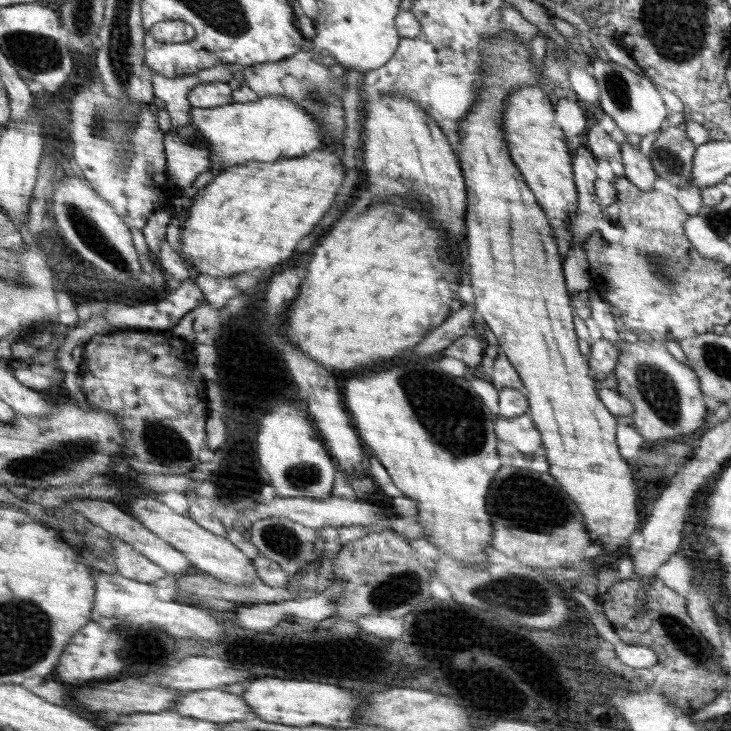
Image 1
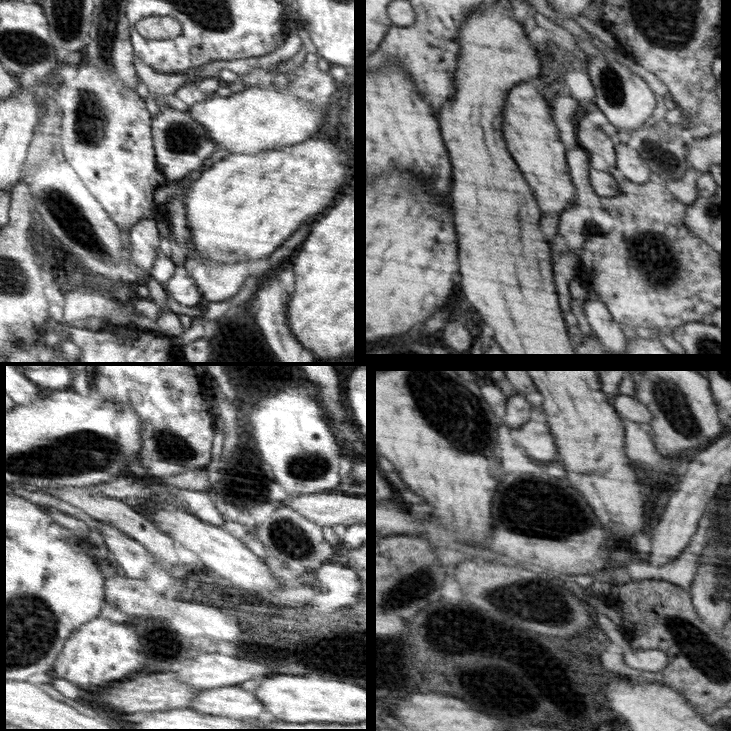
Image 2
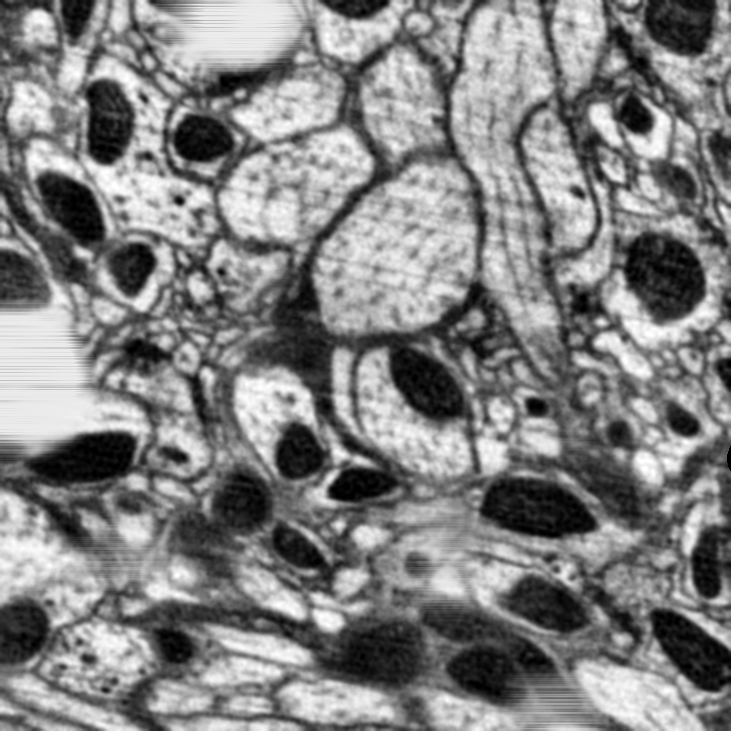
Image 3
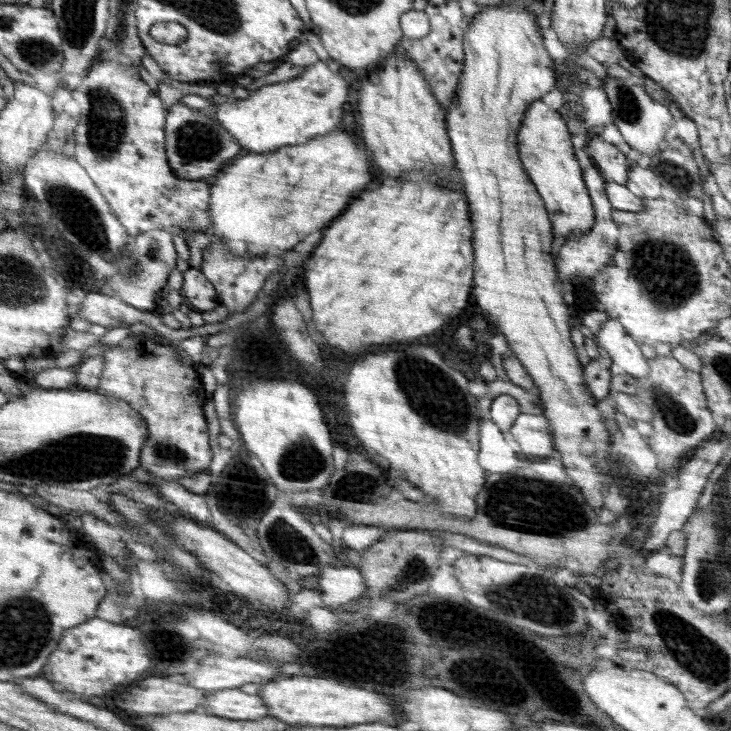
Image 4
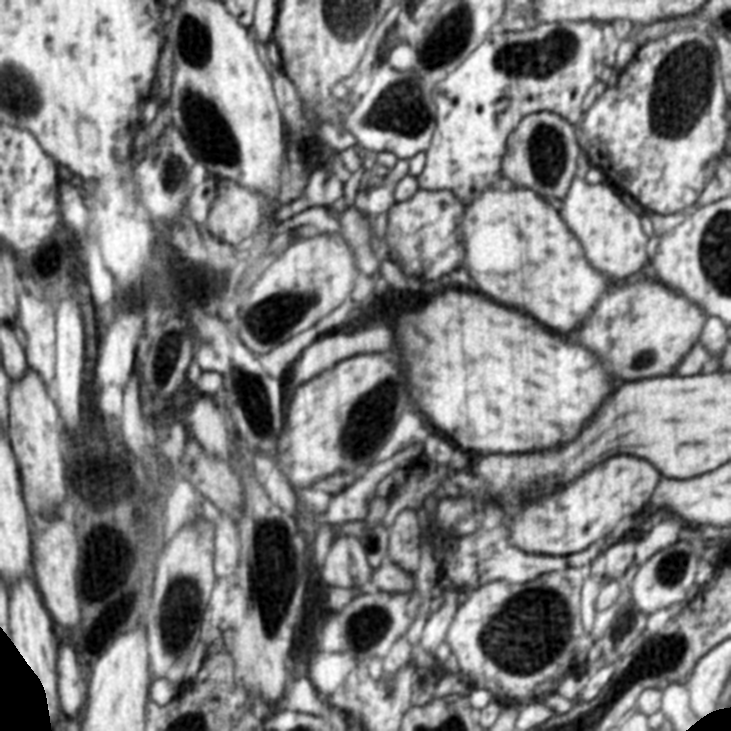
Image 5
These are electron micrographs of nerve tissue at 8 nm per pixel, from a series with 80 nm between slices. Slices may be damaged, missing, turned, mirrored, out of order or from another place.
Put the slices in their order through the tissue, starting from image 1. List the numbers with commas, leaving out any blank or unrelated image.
1, 2, 4, 3, 5

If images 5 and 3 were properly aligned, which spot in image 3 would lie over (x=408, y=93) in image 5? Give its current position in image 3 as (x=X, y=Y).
(x=113, y=254)

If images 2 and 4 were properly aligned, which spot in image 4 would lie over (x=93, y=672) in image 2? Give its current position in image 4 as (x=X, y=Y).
(x=88, y=675)

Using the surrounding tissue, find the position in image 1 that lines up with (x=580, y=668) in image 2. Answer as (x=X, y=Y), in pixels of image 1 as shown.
(x=570, y=663)

